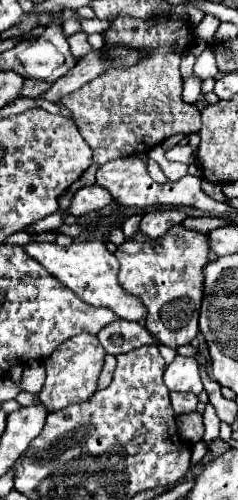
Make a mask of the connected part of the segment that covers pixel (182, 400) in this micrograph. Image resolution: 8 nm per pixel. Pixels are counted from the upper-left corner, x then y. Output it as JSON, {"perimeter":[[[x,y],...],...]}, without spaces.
{"perimeter":[[[171,393],[171,405],[175,415],[183,415],[183,413],[193,413],[197,409],[197,395],[193,393]]]}

